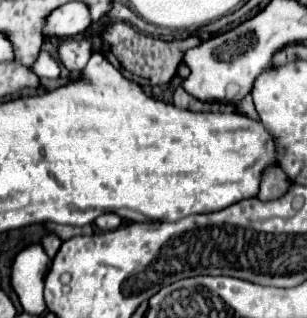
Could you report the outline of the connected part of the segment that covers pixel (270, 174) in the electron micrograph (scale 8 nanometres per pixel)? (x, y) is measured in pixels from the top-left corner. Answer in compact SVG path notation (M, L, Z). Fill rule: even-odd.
M267 166L261 174L261 188L259 188L259 198L263 200L271 200L271 198L279 198L287 188L289 188L291 180L287 178L287 174L277 166Z

